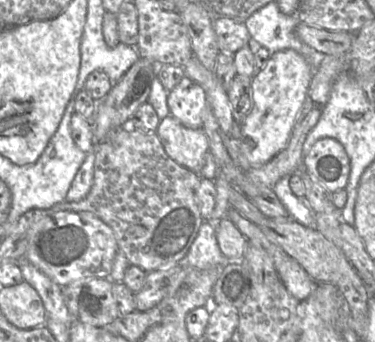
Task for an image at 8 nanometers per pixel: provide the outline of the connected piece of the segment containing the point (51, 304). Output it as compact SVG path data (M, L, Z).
M24 258L19 260L18 263L23 281L30 284L41 297L47 320L53 320L69 326L74 319L67 310L62 295L62 287L54 283Z

